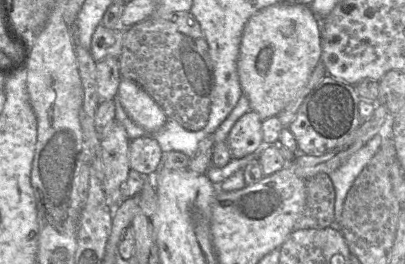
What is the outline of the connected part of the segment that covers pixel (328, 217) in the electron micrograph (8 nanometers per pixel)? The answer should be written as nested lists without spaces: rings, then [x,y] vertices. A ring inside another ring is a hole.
[[[319,173],[306,180],[306,202],[295,230],[323,229],[335,222],[335,188],[330,176]]]

